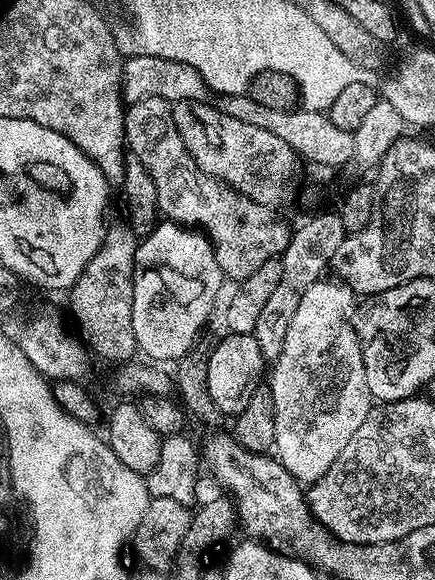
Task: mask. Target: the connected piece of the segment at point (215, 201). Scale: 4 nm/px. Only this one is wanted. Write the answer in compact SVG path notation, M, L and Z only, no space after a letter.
M161 97L132 102L125 111L125 143L128 152L139 163L143 163L151 179L155 179L155 195L160 216L174 221L177 225L204 233L213 244L215 259L219 259L221 272L228 280L230 277L233 283L246 281L248 277L255 275L255 271L259 271L259 267L263 267L263 263L278 260L289 246L291 225L280 221L270 206L255 203L247 195L232 189L226 181L207 176L191 159L191 155L183 147L183 141L179 139L179 133L173 122L173 105L170 102L164 101Z

